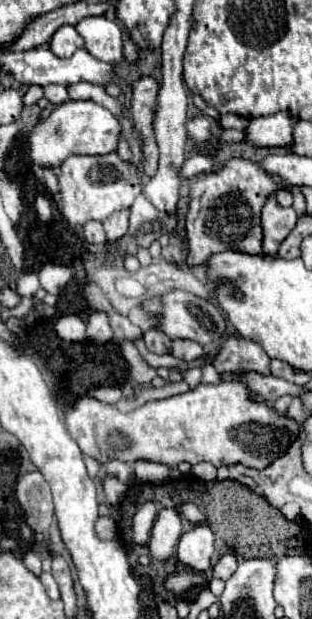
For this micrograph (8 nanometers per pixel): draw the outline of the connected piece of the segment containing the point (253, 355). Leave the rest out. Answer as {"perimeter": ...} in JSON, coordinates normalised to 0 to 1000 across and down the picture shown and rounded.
{"perimeter":[[[753,541],[728,544],[708,561],[696,564],[696,574],[683,580],[683,593],[715,609],[721,603],[798,603],[817,599],[830,606],[862,606],[862,574],[837,561],[837,554]]]}

